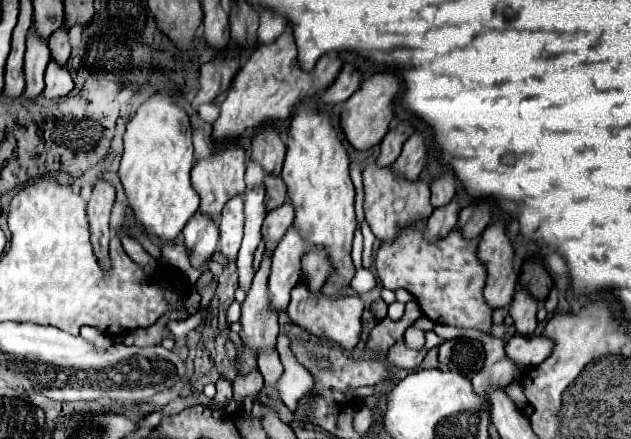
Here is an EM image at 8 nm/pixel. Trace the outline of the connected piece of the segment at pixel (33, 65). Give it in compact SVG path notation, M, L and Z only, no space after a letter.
M34 28L30 30L30 36L26 40L26 58L24 58L24 76L26 76L26 88L24 98L34 100L44 90L44 72L50 62L50 50L48 44L34 34Z

